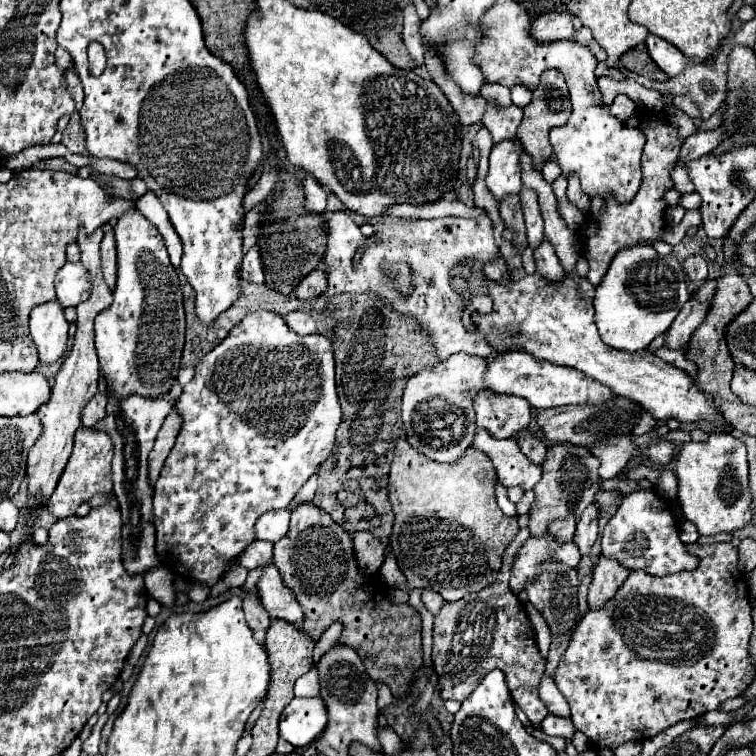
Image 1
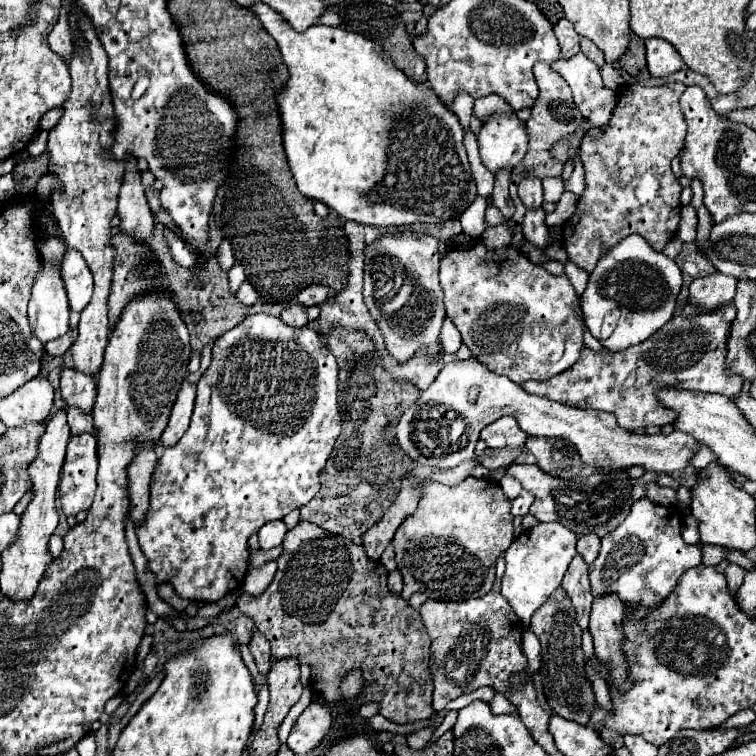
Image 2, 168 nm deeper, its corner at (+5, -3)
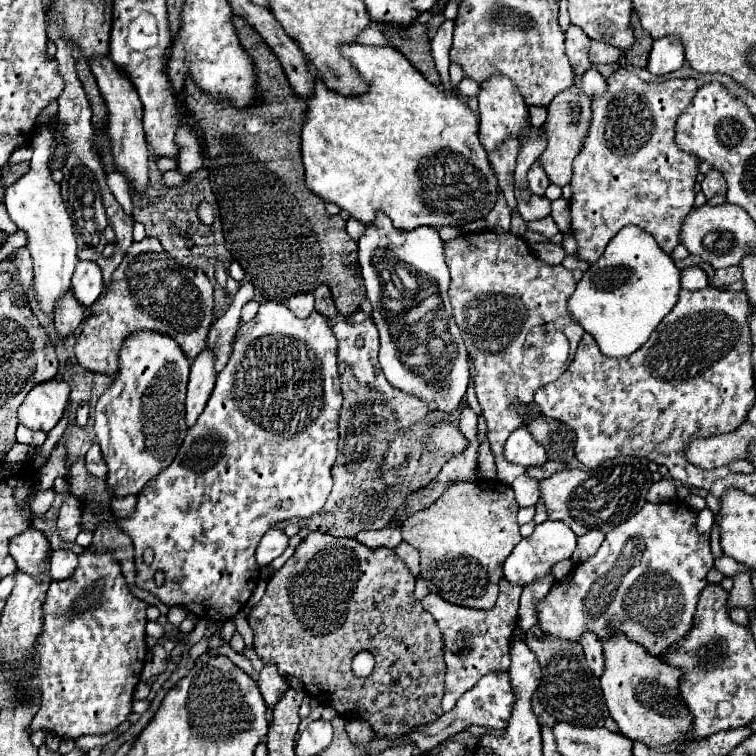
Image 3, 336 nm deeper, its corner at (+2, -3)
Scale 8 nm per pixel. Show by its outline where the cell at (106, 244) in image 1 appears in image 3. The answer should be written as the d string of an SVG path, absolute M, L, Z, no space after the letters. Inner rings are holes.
M156 238L134 242L122 264L112 274L106 296L90 308L88 322L76 344L78 362L92 372L116 374L118 350L122 340L134 330L154 330L172 336L188 358L198 356L206 346L206 334L212 324L212 286L202 270L190 270L170 260Z

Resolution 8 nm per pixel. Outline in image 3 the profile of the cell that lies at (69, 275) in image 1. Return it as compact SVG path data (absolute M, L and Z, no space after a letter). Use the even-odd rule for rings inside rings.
M78 262L72 276L72 294L84 306L90 308L102 292L102 272L96 262Z

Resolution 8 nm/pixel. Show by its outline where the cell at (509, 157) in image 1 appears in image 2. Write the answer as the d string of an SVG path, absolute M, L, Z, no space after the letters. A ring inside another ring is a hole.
M491 114L477 136L483 164L497 172L501 168L515 168L527 152L527 128L515 114Z

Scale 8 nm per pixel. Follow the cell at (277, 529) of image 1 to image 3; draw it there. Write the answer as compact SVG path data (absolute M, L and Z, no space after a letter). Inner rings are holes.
M278 528L268 530L268 532L262 536L262 540L260 540L260 544L258 544L258 550L256 550L256 560L258 560L258 564L260 564L260 566L270 564L274 558L278 558L278 556L286 550L286 546L288 546L288 536L286 536L282 530L278 530Z

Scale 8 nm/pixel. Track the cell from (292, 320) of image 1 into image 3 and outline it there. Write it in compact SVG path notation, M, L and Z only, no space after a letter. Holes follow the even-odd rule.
M312 292L306 294L296 294L288 300L288 308L292 310L294 316L298 318L308 318L314 312L314 296Z

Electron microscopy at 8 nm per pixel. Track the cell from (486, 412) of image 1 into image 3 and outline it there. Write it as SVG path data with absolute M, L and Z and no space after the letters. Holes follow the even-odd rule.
M522 424L522 428L516 428L516 432L504 442L504 458L520 466L540 466L546 462L546 452L528 434L526 424Z

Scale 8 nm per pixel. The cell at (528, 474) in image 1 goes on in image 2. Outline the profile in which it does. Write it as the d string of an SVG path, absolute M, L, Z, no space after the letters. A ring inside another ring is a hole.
M511 466L509 474L517 476L517 480L523 484L523 488L535 496L531 514L539 522L561 522L577 536L583 536L583 534L597 534L599 538L605 536L607 532L617 528L617 524L621 524L621 520L625 520L625 516L629 514L631 504L633 504L633 496L631 496L633 478L627 474L627 468L597 468L589 478L573 478L573 480L555 478L547 472L543 472L539 466Z

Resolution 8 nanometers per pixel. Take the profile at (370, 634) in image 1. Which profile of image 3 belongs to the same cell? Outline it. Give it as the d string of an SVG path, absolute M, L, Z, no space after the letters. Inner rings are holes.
M310 532L302 544L296 548L294 556L268 580L266 592L262 596L262 600L250 610L248 614L248 624L254 632L254 648L258 652L258 656L262 656L264 662L274 662L278 666L278 672L282 676L298 676L304 680L304 690L314 696L318 702L332 706L340 716L346 718L360 718L370 722L370 726L374 728L374 732L378 736L388 736L388 738L396 738L402 736L406 732L410 732L412 728L420 726L420 724L430 724L436 718L442 716L442 708L440 708L440 700L444 694L444 672L446 672L446 664L442 658L442 636L440 636L440 628L436 624L436 620L422 608L420 602L416 602L414 598L414 584L416 578L408 572L408 568L402 564L402 560L396 556L394 550L390 548L368 548L364 544L360 544L358 540L352 538L334 538L330 534L324 532ZM360 650L370 650L376 658L376 666L374 672L368 678L356 678L352 674L352 658L354 654L358 654Z

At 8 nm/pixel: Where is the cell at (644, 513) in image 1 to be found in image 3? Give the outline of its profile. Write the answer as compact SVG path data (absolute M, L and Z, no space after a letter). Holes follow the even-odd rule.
M682 502L650 504L632 516L632 520L616 526L606 534L598 554L578 564L566 578L556 582L550 594L538 604L538 624L550 638L578 640L584 630L592 630L604 640L608 634L620 630L630 640L642 644L652 656L660 656L670 644L684 638L692 626L698 594L706 584L706 574L714 566L710 554L710 536L696 532L696 512Z

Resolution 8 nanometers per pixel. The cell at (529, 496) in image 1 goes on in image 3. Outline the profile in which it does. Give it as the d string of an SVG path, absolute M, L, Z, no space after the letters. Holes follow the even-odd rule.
M522 476L512 484L512 490L516 494L516 502L520 508L534 506L538 502L538 482L534 478Z

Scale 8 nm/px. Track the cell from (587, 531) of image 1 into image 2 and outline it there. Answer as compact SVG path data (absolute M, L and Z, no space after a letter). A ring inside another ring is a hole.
M575 556L573 562L569 564L561 588L569 594L569 598L573 602L573 608L577 612L577 624L579 624L579 628L587 630L589 628L589 612L591 612L593 596L589 594L587 564L583 562L581 556Z

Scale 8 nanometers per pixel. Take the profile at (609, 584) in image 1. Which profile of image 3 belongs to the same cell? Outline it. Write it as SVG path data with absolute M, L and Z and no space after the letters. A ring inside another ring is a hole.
M612 632L608 640L602 640L604 648L604 674L600 678L602 692L610 716L620 726L620 732L630 740L642 740L648 746L676 750L686 742L684 736L690 730L692 716L678 696L680 670L664 664L652 654L644 652L640 644L632 644L622 632Z

